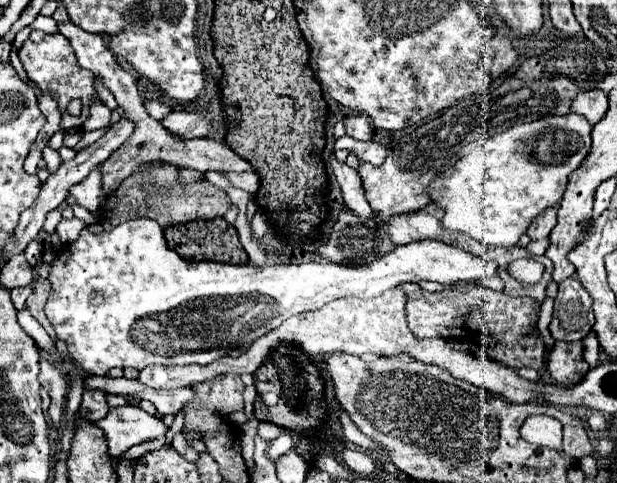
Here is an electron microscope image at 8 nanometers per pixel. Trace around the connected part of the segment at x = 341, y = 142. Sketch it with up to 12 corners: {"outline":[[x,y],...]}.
{"outline":[[339,138],[335,148],[353,152],[361,162],[379,166],[387,148],[377,142]]}

